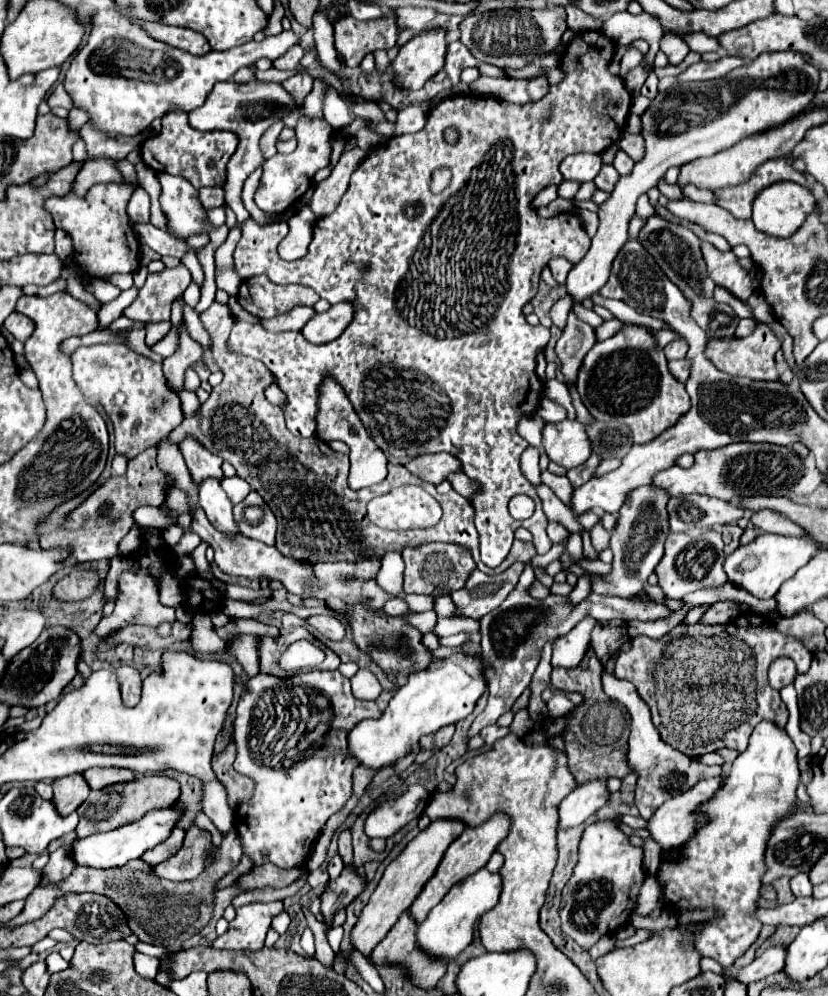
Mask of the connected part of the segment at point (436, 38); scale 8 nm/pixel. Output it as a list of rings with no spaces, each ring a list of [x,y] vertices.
[[[431,29],[409,39],[391,63],[393,83],[403,89],[421,89],[445,63],[445,31]]]

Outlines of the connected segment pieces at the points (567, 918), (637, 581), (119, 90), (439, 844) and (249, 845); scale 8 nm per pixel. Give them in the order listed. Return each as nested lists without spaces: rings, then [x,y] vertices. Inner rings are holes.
[[[607,819],[587,825],[579,843],[577,865],[561,895],[559,915],[563,933],[589,951],[603,935],[615,933],[617,927],[629,921],[645,877],[643,849],[631,845],[615,821]]]
[[[653,483],[641,485],[627,495],[625,505],[619,509],[619,519],[611,535],[613,565],[607,575],[593,575],[593,593],[599,595],[637,595],[647,583],[649,575],[655,573],[657,563],[663,555],[663,545],[669,535],[669,513],[667,513],[669,495],[665,489],[655,487]]]
[[[115,7],[91,15],[91,31],[83,47],[71,59],[65,75],[65,89],[73,97],[75,107],[89,111],[97,129],[109,135],[137,135],[149,127],[155,117],[163,117],[169,109],[179,107],[193,111],[203,105],[205,97],[217,81],[227,81],[233,73],[259,57],[277,59],[287,53],[299,37],[293,29],[267,37],[261,43],[249,41],[229,51],[211,51],[193,55],[151,39],[139,25],[125,19]]]
[[[435,821],[427,829],[423,829],[415,839],[411,839],[407,843],[407,847],[401,851],[401,855],[387,865],[377,889],[373,891],[369,903],[363,907],[359,921],[355,923],[355,927],[351,931],[351,947],[353,949],[361,951],[365,957],[371,955],[375,945],[397,923],[401,913],[405,913],[409,909],[409,905],[415,901],[415,897],[419,895],[423,885],[435,873],[447,847],[451,845],[453,839],[457,839],[463,833],[463,829],[465,829],[465,825],[459,821]]]
[[[307,671],[295,673],[289,679],[255,675],[247,681],[241,701],[237,705],[235,719],[235,745],[237,759],[235,769],[255,781],[253,797],[237,805],[235,829],[241,839],[243,855],[253,859],[253,865],[275,863],[281,869],[303,867],[313,851],[315,839],[321,835],[327,819],[339,811],[351,797],[353,769],[357,761],[349,757],[347,735],[363,719],[377,717],[381,713],[373,701],[361,701],[353,697],[349,679],[339,671]]]

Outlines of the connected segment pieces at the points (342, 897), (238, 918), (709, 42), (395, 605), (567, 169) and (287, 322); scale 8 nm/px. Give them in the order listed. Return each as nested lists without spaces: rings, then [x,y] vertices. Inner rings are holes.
[[[345,867],[341,877],[329,883],[327,891],[321,897],[321,913],[323,913],[323,919],[325,919],[323,923],[327,929],[331,929],[335,913],[347,907],[365,889],[365,879],[355,869],[357,867]]]
[[[281,901],[249,903],[237,909],[235,919],[229,923],[225,935],[211,943],[211,949],[227,951],[259,951],[265,947],[265,937],[271,927],[271,919],[283,911]]]
[[[689,31],[689,33],[683,33],[681,39],[685,39],[687,45],[691,47],[691,51],[695,51],[695,53],[717,51],[717,49],[719,49],[715,37],[709,37],[709,35],[705,35],[703,31]]]
[[[391,597],[391,599],[385,603],[383,609],[385,609],[385,613],[389,613],[389,615],[401,615],[401,613],[409,611],[407,605],[405,605],[405,601],[401,601],[401,599],[397,599],[397,597]]]
[[[573,153],[567,155],[561,163],[563,179],[571,179],[579,183],[593,181],[599,169],[601,169],[601,157],[597,153]],[[567,175],[581,175],[581,177],[567,177]]]
[[[297,306],[285,315],[280,315],[273,319],[262,319],[261,324],[267,331],[271,332],[301,331],[303,325],[313,315],[317,315],[315,309],[305,311],[305,306]]]

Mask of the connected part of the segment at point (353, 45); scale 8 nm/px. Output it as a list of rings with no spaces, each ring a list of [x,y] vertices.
[[[393,13],[377,21],[357,21],[353,17],[343,17],[335,21],[333,27],[335,49],[347,67],[357,67],[369,51],[391,49],[399,35]]]

